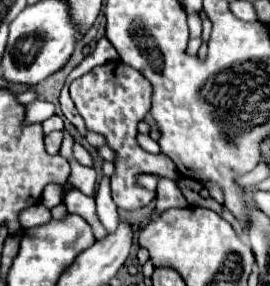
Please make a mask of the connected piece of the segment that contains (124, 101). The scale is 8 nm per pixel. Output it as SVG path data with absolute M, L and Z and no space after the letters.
M112 61L112 63L104 63L100 67L94 67L90 73L82 75L80 79L74 79L70 85L70 97L78 109L78 113L82 115L86 129L88 131L96 131L102 133L108 141L108 147L112 147L118 155L116 159L116 173L110 177L112 183L112 199L118 205L118 209L126 209L126 211L134 211L140 209L144 205L148 205L156 193L150 193L146 189L142 189L140 185L136 185L134 177L138 173L154 173L160 177L168 177L168 179L178 179L180 173L174 165L174 161L170 161L170 157L166 157L164 153L152 155L146 153L138 143L136 143L136 125L140 119L144 119L144 115L150 111L150 101L152 101L152 85L150 81L146 81L142 77L140 71L128 67L122 61Z

